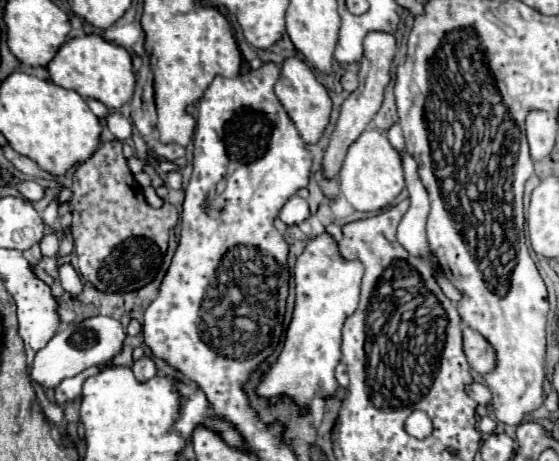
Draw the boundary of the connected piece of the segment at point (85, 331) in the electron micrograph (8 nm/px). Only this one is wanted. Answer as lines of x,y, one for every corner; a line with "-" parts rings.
92,316
82,324
70,324
64,330
56,332
54,338
42,350
36,352
30,376
34,382
38,382
44,388
56,388
64,378
78,376
86,368
100,366
106,360
114,358
120,352
124,338
126,332
122,324
108,316

